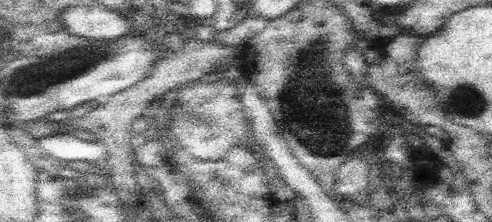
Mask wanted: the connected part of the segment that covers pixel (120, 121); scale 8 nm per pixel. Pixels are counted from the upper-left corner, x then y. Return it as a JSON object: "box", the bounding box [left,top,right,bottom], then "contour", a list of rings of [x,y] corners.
{"box":[77,37,242,186],"contour":[[[215,37],[209,42],[191,38],[165,59],[159,59],[151,70],[151,74],[147,75],[140,83],[134,84],[124,91],[116,92],[109,98],[109,102],[105,106],[99,106],[99,108],[91,110],[89,114],[77,118],[77,128],[85,128],[85,130],[95,132],[95,136],[99,140],[103,138],[103,142],[109,150],[109,168],[113,172],[115,186],[137,186],[138,180],[135,180],[135,172],[131,166],[131,155],[139,139],[131,131],[131,122],[135,122],[137,118],[149,113],[150,104],[157,96],[164,99],[165,94],[181,87],[185,82],[193,82],[210,73],[227,70],[240,59],[242,52],[239,49],[225,46],[225,44],[217,42]]]}

